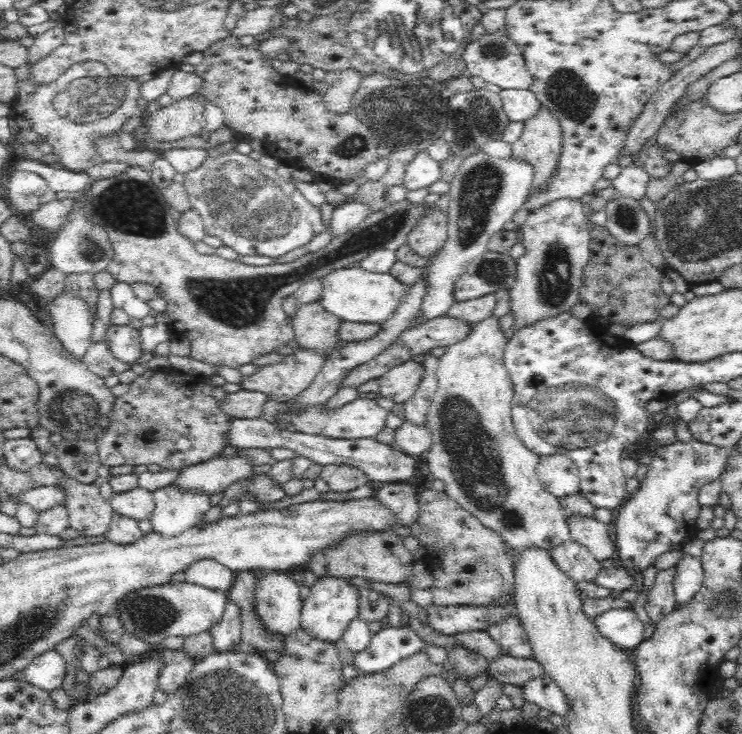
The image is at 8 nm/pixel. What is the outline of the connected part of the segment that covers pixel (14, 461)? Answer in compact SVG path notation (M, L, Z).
M28 437L6 439L2 443L1 454L3 463L12 470L30 472L34 466L43 462L40 450Z

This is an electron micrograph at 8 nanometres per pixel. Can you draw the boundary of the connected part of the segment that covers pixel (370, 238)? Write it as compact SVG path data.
M129 167L116 178L93 181L81 202L85 220L101 226L111 244L113 257L106 271L117 282L128 285L144 282L157 287L167 302L170 333L173 339L188 340L192 360L237 369L264 354L276 354L295 339L281 305L286 296L306 282L321 280L335 270L359 266L374 250L395 253L407 244L408 234L424 218L424 212L433 207L426 202L413 204L406 197L368 214L354 230L330 239L318 252L306 253L292 262L250 266L228 261L216 253L198 253L194 243L178 230L162 191L140 167Z

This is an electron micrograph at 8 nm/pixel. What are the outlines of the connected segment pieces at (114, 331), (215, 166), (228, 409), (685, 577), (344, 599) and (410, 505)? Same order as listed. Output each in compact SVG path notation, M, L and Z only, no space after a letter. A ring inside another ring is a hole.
M109 324L106 328L106 341L109 353L123 362L130 365L137 358L140 358L140 334L130 326Z
M207 150L207 158L202 162L200 168L192 170L188 173L185 178L183 186L185 187L187 196L189 197L189 202L192 208L198 209L200 216L204 221L205 234L210 234L210 236L217 236L222 240L223 244L233 248L238 254L246 256L246 254L262 254L262 256L270 256L270 258L276 258L276 256L282 256L283 254L294 250L295 248L305 247L313 236L320 234L324 231L326 225L322 221L322 212L320 207L312 205L296 188L295 184L285 182L274 169L268 169L262 167L258 161L251 159L249 156L241 155L235 153L233 150L225 155L213 159L209 156L209 150Z
M241 388L226 394L219 404L219 409L234 418L256 418L261 415L262 405L268 399L265 394Z
M685 555L675 566L677 574L673 583L674 609L678 611L686 607L698 595L705 582L705 571L701 560Z
M320 577L309 589L310 595L302 606L301 627L318 640L337 641L344 634L348 625L360 615L359 588L352 585L348 579Z
M406 482L388 483L376 490L375 499L390 512L402 527L411 528L418 520L419 504L410 485Z

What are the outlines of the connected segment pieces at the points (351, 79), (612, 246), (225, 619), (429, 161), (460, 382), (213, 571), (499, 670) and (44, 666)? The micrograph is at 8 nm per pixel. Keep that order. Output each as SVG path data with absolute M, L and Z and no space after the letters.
M344 70L337 74L337 80L328 91L322 95L325 108L334 114L344 114L353 111L353 99L362 85L364 76L359 70Z
M588 222L591 233L590 260L584 268L580 300L590 304L595 320L608 323L624 323L634 326L640 322L655 321L670 298L660 288L662 270L658 270L640 254L638 245L617 242L608 229Z
M230 599L226 600L220 620L209 628L215 652L234 648L240 641L241 613L239 607Z
M418 151L416 158L408 164L403 176L404 189L411 192L420 188L430 187L439 180L439 162L426 154Z
M493 312L487 314L483 319L471 324L470 334L460 342L452 343L445 346L445 352L437 358L435 366L435 377L437 380L437 387L434 391L433 397L429 401L429 407L425 416L424 426L431 434L431 445L429 446L427 455L427 464L430 474L435 480L442 480L445 486L445 493L455 500L460 508L463 508L468 514L475 516L485 528L494 530L497 534L500 534L503 540L516 551L526 548L554 549L556 546L561 546L564 542L571 539L568 524L566 522L565 512L562 510L560 499L556 498L553 494L550 494L544 485L537 477L536 467L539 463L539 456L534 454L517 435L516 429L513 425L511 417L512 400L514 396L514 387L508 374L508 369L504 364L504 349L507 343L505 332L500 328L499 317Z
M208 559L193 563L184 575L185 582L224 593L232 587L236 576L228 568Z
M505 654L502 658L490 660L488 675L505 686L524 687L531 681L546 677L547 673L534 657L516 658Z
M53 650L39 654L22 670L24 682L46 692L58 690L66 676L64 660Z

